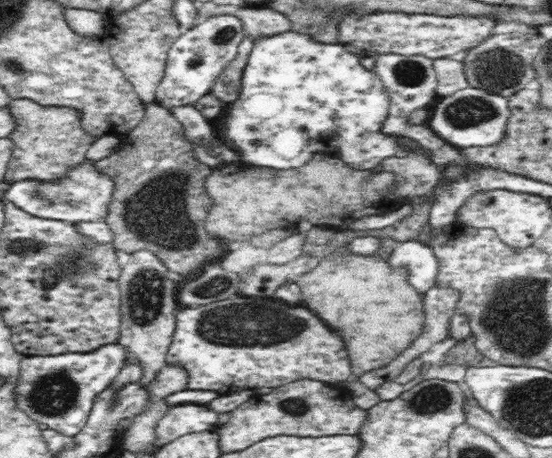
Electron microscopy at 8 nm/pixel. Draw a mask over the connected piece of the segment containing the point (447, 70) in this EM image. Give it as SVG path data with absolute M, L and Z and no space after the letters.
M449 57L434 59L437 73L436 94L438 99L470 86L462 62Z

